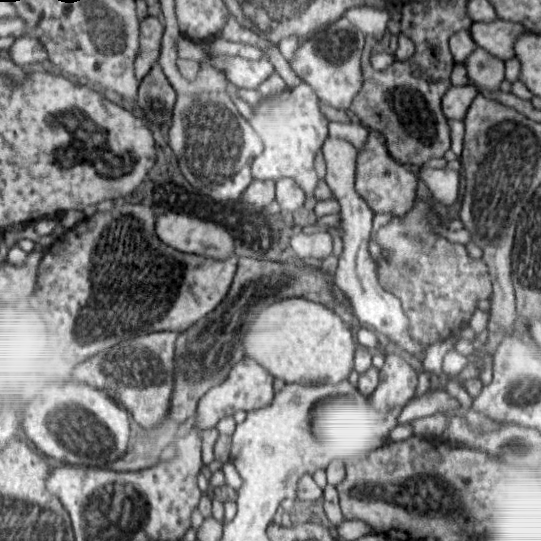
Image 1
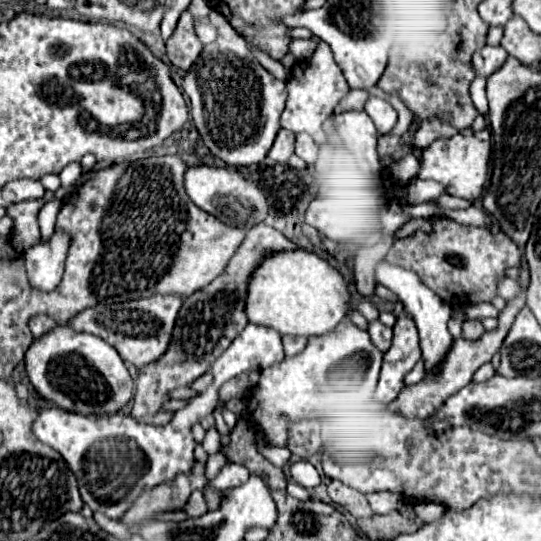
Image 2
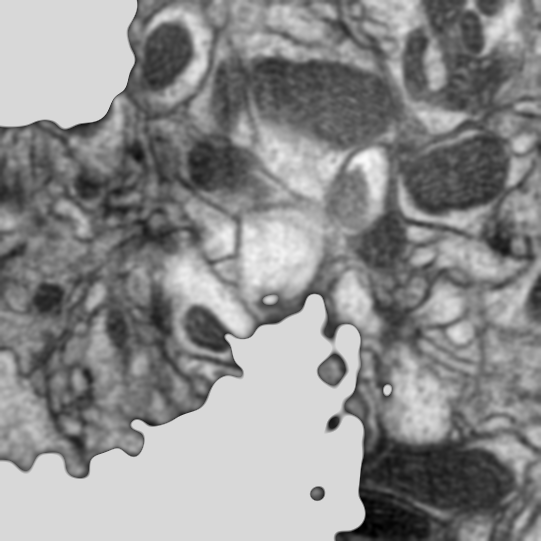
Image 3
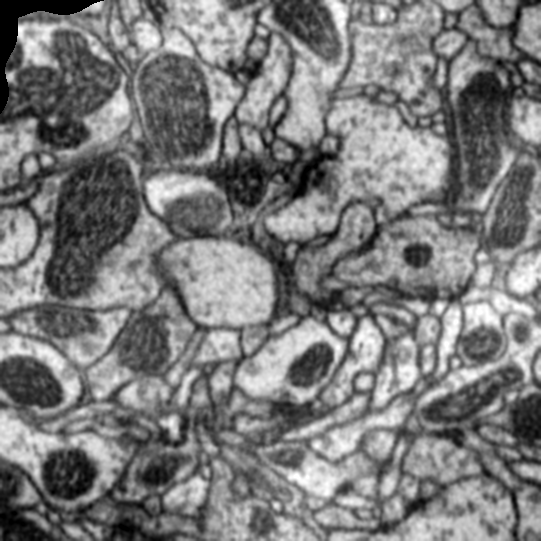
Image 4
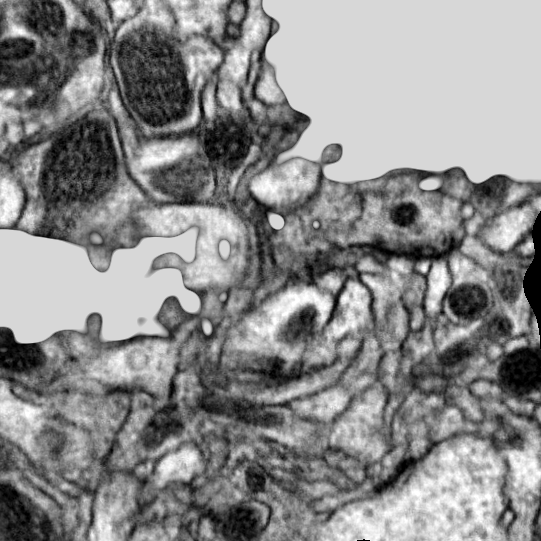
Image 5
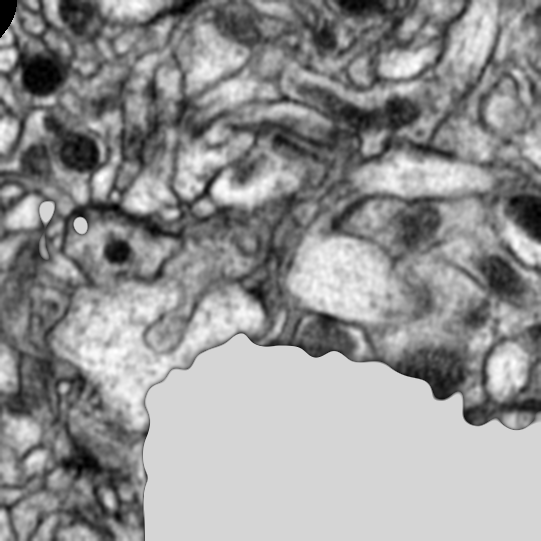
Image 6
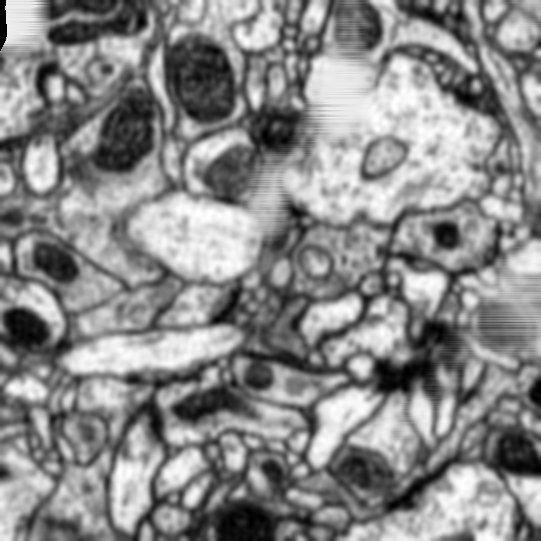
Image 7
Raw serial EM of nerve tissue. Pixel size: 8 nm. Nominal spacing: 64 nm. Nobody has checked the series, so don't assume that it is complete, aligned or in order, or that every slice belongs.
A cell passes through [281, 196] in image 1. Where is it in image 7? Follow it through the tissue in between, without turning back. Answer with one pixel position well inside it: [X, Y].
[278, 86]

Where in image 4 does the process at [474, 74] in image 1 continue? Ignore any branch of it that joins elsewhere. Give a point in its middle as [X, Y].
[493, 43]

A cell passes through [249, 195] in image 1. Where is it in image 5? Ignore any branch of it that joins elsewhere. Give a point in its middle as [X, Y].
[209, 105]

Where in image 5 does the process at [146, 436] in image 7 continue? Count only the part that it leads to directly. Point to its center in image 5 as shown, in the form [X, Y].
[118, 499]

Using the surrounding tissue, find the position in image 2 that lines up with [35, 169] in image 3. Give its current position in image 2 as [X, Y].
[170, 519]

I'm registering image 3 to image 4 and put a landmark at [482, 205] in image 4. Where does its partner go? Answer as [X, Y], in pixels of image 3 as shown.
[383, 487]

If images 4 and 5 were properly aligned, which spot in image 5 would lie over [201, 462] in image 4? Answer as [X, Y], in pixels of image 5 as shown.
[191, 428]

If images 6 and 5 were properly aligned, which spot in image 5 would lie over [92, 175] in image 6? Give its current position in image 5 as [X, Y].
[451, 283]

